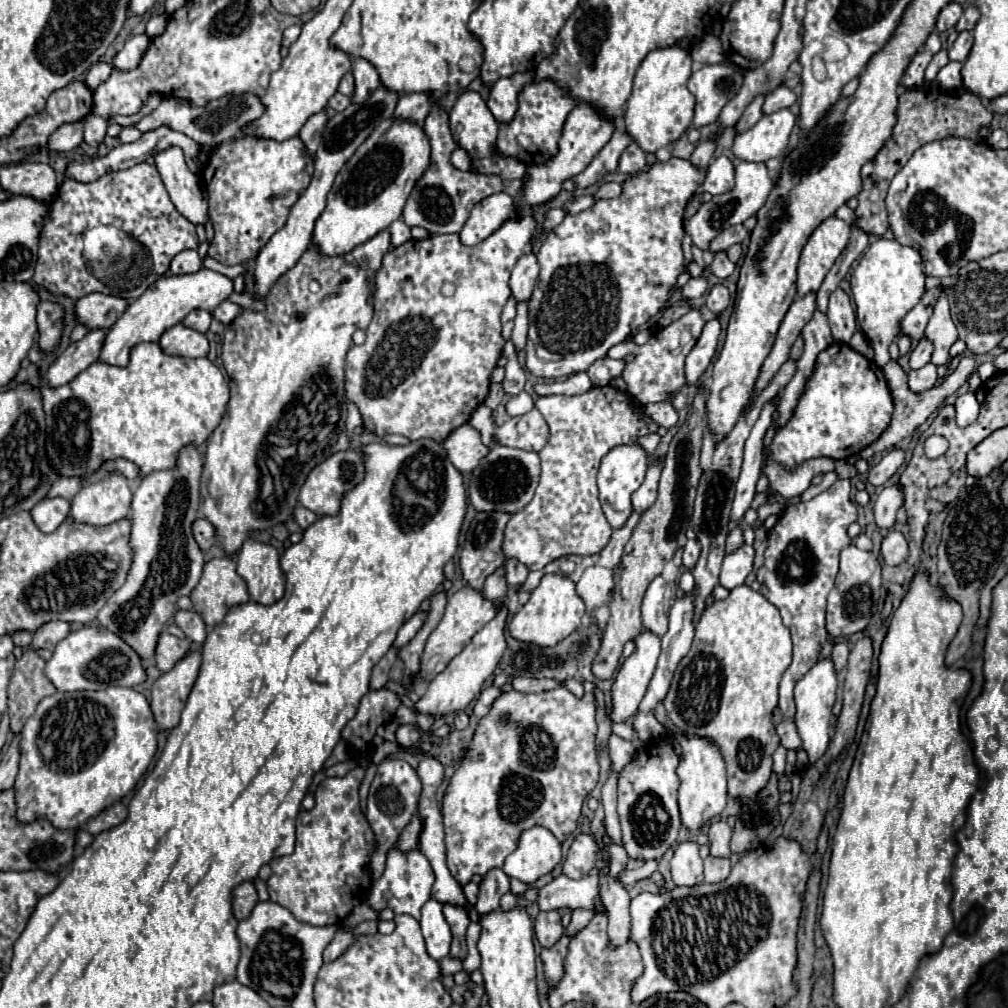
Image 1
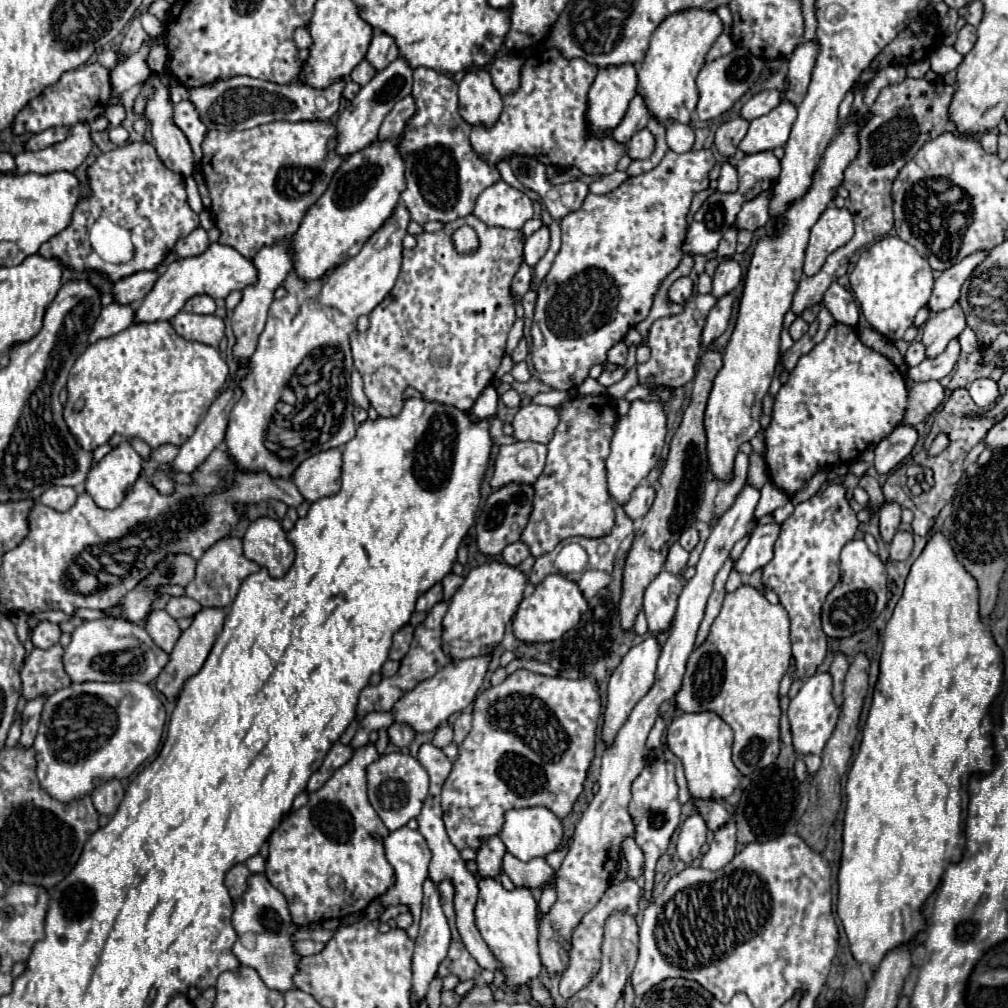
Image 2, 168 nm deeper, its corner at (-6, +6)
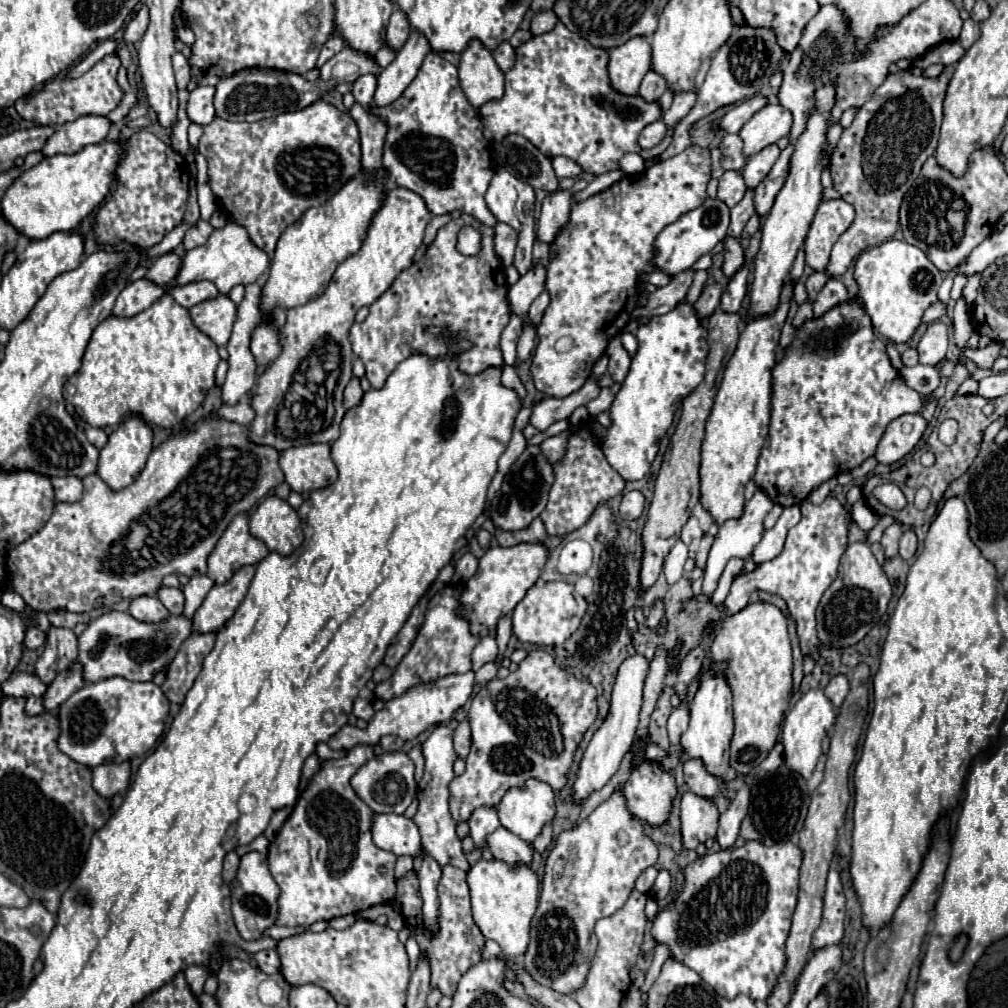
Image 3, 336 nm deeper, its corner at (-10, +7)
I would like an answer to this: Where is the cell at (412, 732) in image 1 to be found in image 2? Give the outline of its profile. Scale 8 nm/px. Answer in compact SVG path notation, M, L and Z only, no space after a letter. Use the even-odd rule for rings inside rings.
M393 723L393 725L387 729L387 733L389 733L391 745L395 745L395 747L399 747L399 749L407 747L407 745L413 741L413 737L415 737L415 733L411 731L411 727L399 725L399 723Z

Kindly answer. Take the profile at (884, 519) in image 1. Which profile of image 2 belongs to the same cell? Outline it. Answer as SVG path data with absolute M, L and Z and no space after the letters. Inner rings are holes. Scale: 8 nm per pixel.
M885 503L879 509L879 531L887 545L891 543L893 535L897 533L899 523L901 523L901 507L897 503Z

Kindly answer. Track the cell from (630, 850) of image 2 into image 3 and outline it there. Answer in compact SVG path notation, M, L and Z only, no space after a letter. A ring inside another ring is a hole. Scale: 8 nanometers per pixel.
M655 868L643 870L643 874L637 878L634 888L637 888L639 892L643 892L643 894L649 894L649 890L651 890L651 886L655 882L655 876L657 876L657 870Z

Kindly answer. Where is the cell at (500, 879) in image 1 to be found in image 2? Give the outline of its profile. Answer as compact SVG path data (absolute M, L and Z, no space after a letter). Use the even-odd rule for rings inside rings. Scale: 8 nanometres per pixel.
M491 835L491 839L483 839L483 843L475 853L481 877L497 877L501 871L501 859L505 855L503 841L497 835Z

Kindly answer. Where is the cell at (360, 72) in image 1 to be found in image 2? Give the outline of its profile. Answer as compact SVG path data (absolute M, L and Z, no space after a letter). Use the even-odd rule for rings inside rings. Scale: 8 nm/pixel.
M377 31L371 45L369 45L369 51L367 51L367 61L377 69L385 69L393 59L399 57L399 49L395 47L395 39L391 39L391 35L383 33L383 31Z

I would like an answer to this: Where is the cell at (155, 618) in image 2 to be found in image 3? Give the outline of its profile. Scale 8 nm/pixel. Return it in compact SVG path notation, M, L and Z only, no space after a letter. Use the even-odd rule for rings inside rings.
M155 596L135 598L129 606L129 614L135 616L137 620L141 620L141 622L147 622L147 624L169 620L169 610Z

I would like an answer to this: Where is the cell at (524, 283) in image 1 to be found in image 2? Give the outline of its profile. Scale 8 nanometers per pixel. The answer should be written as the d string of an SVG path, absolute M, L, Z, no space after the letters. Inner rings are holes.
M543 225L541 229L537 229L527 241L525 241L525 247L523 247L523 259L529 267L535 267L537 261L545 255L545 251L549 249L549 227Z

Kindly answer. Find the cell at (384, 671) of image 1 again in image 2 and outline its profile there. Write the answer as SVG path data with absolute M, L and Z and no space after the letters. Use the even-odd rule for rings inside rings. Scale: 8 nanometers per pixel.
M411 623L403 625L395 635L393 635L393 645L391 645L391 651L389 651L389 659L393 661L399 661L405 657L405 653L409 651L409 643L413 639L413 631L415 627Z

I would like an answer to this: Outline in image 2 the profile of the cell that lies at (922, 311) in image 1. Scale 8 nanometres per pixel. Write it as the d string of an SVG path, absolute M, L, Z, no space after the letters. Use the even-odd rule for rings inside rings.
M975 251L975 255L967 255L967 259L959 261L955 267L945 269L939 279L935 281L933 295L929 299L929 307L933 313L943 311L945 307L951 307L959 299L959 291L971 271L989 255L989 251Z

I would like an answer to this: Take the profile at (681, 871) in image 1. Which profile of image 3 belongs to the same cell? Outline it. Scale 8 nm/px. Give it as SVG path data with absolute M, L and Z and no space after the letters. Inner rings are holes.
M685 792L681 798L681 838L683 846L695 850L707 838L717 834L719 812L715 802Z

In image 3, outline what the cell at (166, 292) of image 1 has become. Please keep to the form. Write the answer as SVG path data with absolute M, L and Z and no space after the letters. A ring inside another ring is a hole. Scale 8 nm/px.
M227 222L225 228L215 230L211 234L211 238L207 240L205 246L199 246L195 250L189 250L181 262L181 268L177 272L177 276L173 278L173 282L169 282L165 288L165 292L169 292L175 286L185 286L191 282L201 282L201 280L211 280L221 294L229 294L229 290L237 284L251 284L257 282L269 268L269 258L267 254L263 254L263 250L259 250L251 240L247 230L243 230L243 226L235 226L235 222Z

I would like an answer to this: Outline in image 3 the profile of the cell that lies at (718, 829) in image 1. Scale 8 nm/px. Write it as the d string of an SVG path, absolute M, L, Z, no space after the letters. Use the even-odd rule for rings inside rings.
M685 760L685 782L689 790L701 798L713 800L719 794L719 782L707 774L703 762L699 760Z

